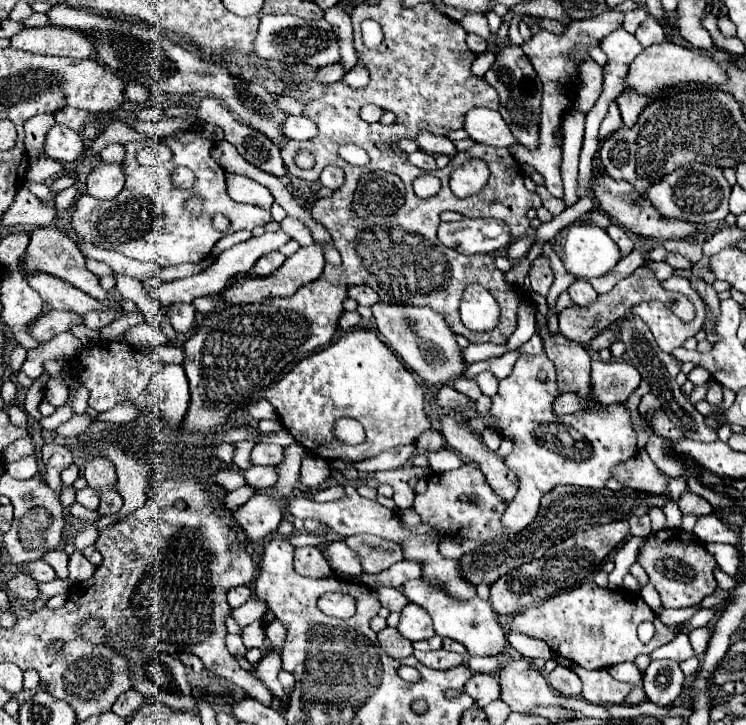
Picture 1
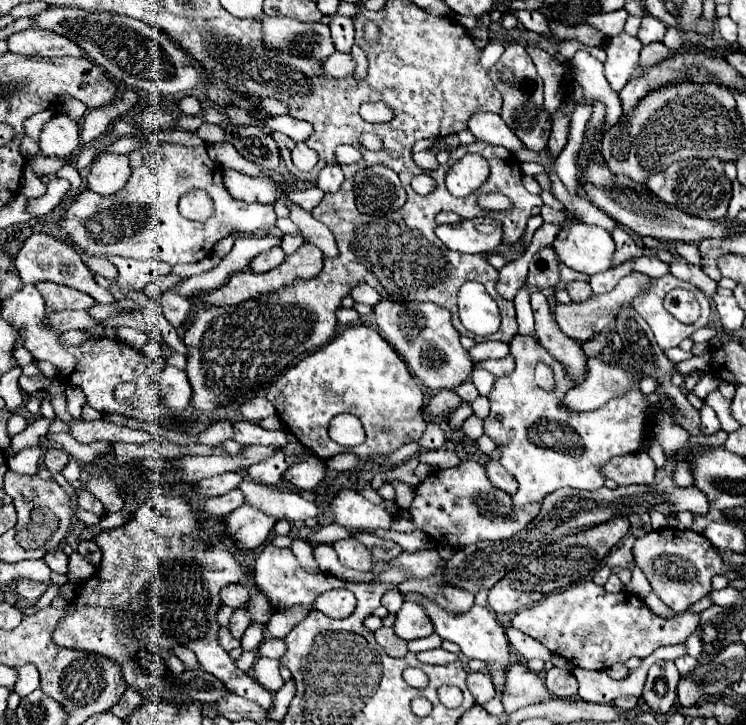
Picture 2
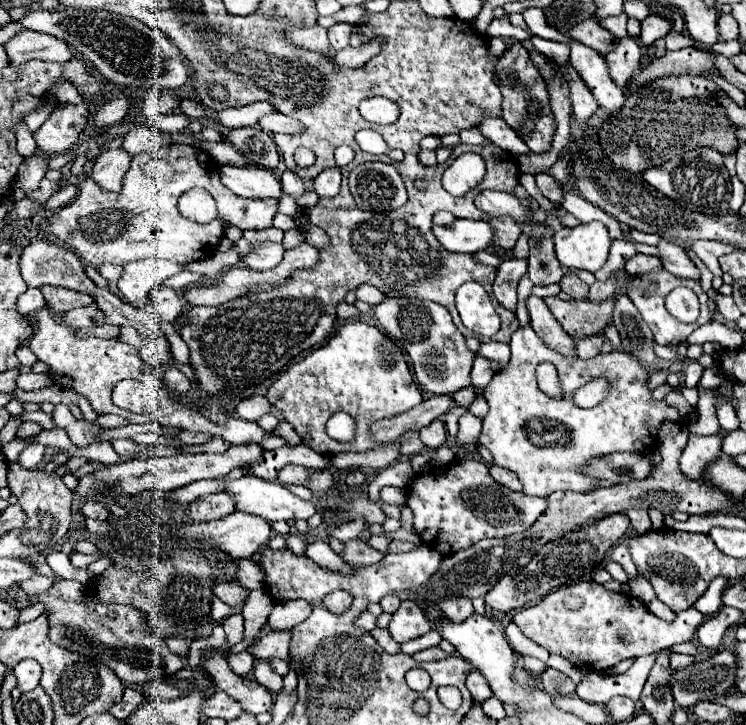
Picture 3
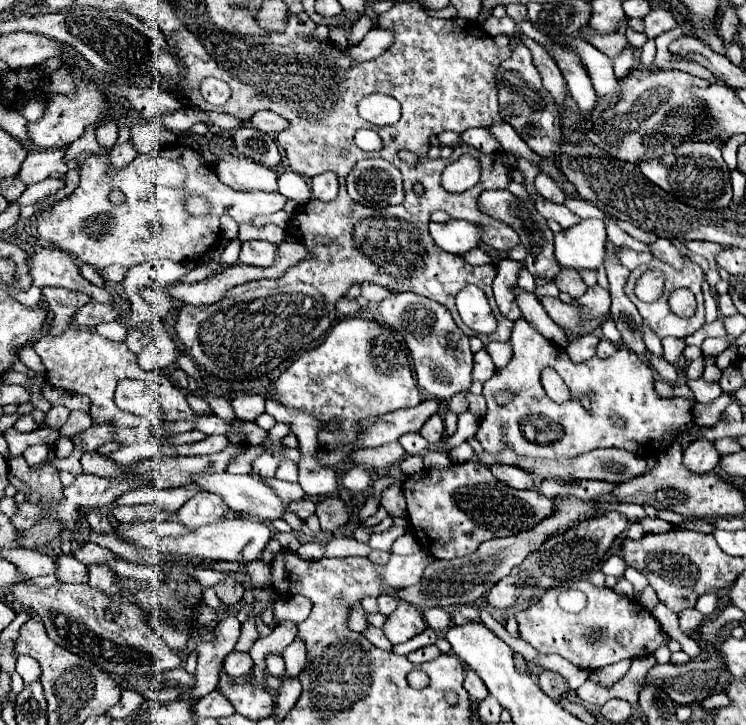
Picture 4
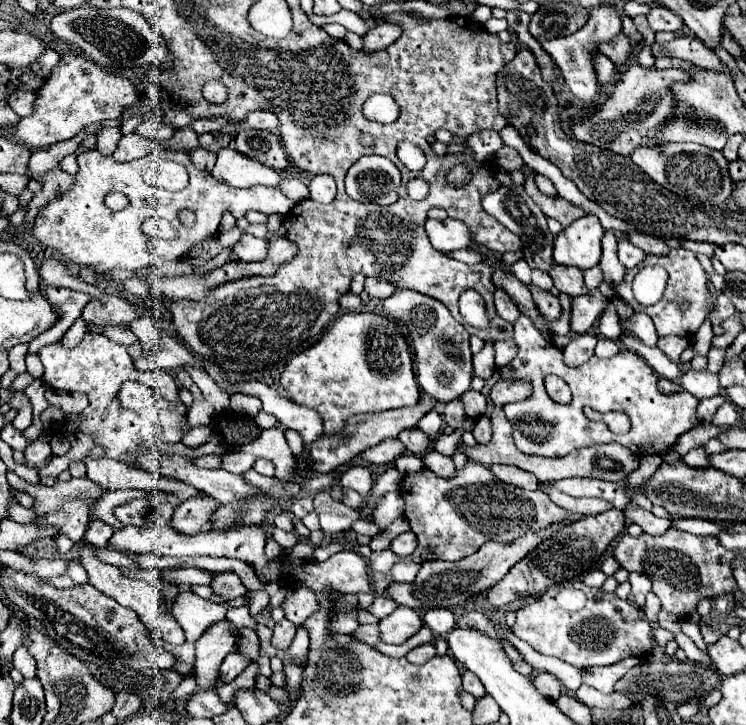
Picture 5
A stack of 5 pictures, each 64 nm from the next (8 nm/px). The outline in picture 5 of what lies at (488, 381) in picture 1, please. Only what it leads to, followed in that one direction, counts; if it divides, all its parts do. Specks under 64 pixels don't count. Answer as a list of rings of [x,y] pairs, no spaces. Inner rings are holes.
[[[494,340],[484,342],[484,348],[478,354],[473,355],[472,363],[475,376],[484,378],[484,380],[490,378],[496,369],[494,364]]]

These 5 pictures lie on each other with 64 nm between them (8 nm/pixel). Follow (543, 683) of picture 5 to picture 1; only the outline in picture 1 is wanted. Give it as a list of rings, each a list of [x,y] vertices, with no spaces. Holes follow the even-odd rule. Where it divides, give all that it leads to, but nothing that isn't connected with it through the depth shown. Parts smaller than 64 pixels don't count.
[[[556,666],[548,674],[546,680],[548,680],[550,688],[558,690],[564,696],[578,696],[580,694],[580,678],[576,676],[576,672],[572,672],[566,666]]]

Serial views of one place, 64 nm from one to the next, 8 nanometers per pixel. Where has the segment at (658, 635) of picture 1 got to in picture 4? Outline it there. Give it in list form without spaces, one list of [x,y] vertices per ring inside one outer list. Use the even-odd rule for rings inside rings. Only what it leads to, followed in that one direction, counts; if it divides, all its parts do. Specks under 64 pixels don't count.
[[[578,582],[580,592],[586,594],[586,606],[580,612],[566,612],[558,604],[562,586],[550,588],[542,600],[530,608],[516,612],[520,638],[532,644],[542,654],[560,654],[568,662],[584,670],[596,670],[624,658],[650,656],[662,644],[660,622],[646,612],[638,602],[618,596],[610,588],[596,588],[588,582]],[[694,608],[680,612],[680,628],[684,634],[688,634],[688,630],[692,630],[692,628],[698,628],[702,624],[702,620],[704,620],[704,616]]]

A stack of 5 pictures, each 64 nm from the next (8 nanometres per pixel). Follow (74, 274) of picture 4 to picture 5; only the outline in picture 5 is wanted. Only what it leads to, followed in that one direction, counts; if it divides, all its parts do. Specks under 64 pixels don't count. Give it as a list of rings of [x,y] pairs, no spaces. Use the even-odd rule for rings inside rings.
[[[44,258],[44,264],[40,268],[40,278],[46,286],[64,286],[64,288],[72,288],[72,290],[82,290],[82,292],[88,292],[92,298],[104,294],[96,286],[82,282],[78,276],[72,276],[70,270],[66,268],[66,264],[62,264],[54,258]]]

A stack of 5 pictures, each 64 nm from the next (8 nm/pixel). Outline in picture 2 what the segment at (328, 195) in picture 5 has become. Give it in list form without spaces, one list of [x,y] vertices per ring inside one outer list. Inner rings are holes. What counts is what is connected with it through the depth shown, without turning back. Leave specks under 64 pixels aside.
[[[332,164],[332,166],[326,166],[326,168],[318,174],[318,178],[316,178],[316,186],[318,186],[320,190],[324,190],[326,194],[328,194],[328,192],[334,194],[334,192],[340,190],[342,180],[344,180],[344,176],[342,176],[342,168],[340,168],[338,164]]]

